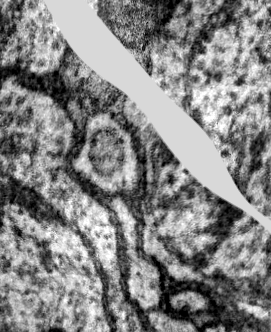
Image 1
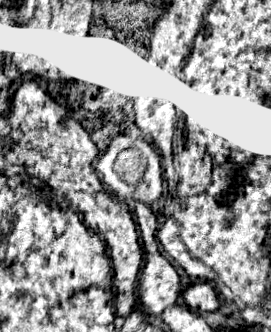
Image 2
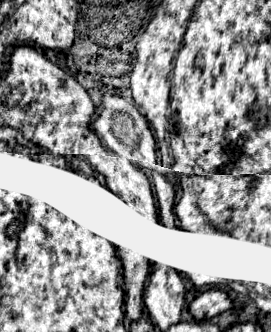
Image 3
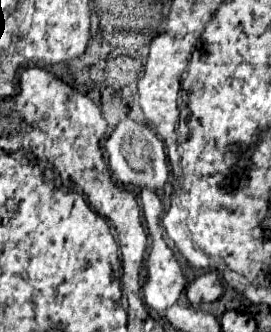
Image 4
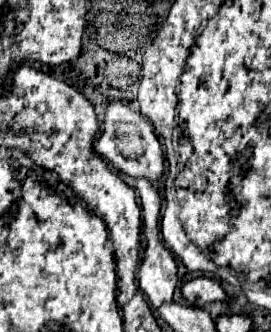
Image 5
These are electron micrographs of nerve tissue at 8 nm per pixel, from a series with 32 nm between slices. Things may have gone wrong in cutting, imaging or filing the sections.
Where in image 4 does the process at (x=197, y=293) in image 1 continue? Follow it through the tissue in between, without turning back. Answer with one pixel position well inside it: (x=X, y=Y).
(x=207, y=289)

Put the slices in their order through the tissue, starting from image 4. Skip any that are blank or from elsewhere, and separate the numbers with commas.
4, 2, 3, 5, 1

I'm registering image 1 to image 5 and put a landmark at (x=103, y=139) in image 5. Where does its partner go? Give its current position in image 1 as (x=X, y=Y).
(x=82, y=155)

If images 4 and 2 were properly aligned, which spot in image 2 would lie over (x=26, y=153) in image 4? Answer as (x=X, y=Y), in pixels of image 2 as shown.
(x=22, y=170)

